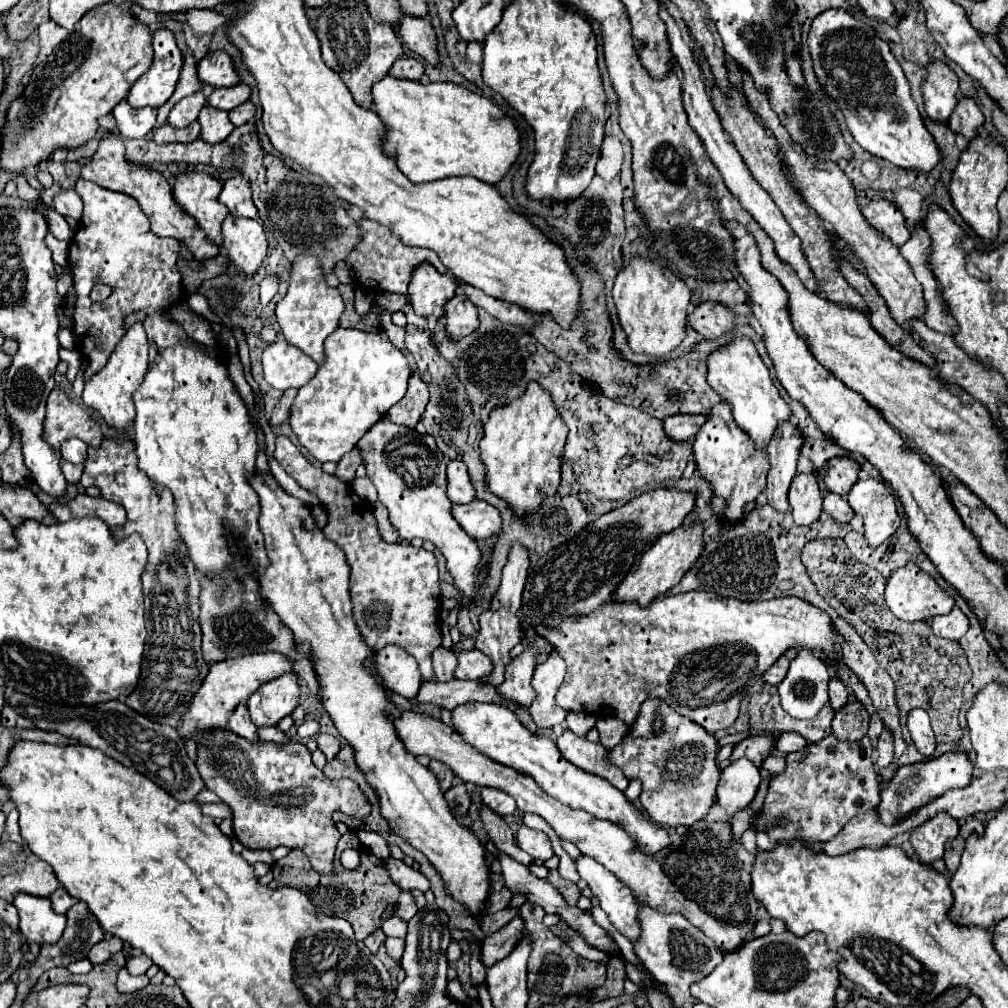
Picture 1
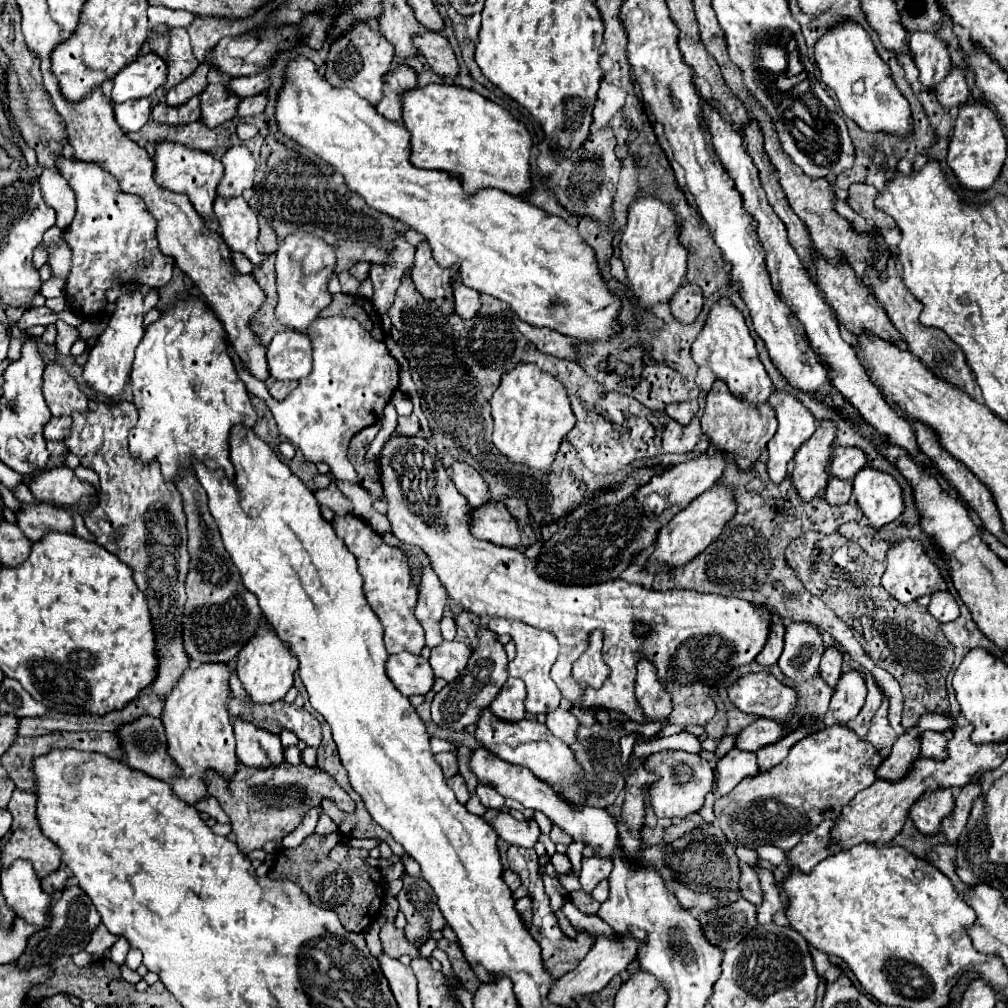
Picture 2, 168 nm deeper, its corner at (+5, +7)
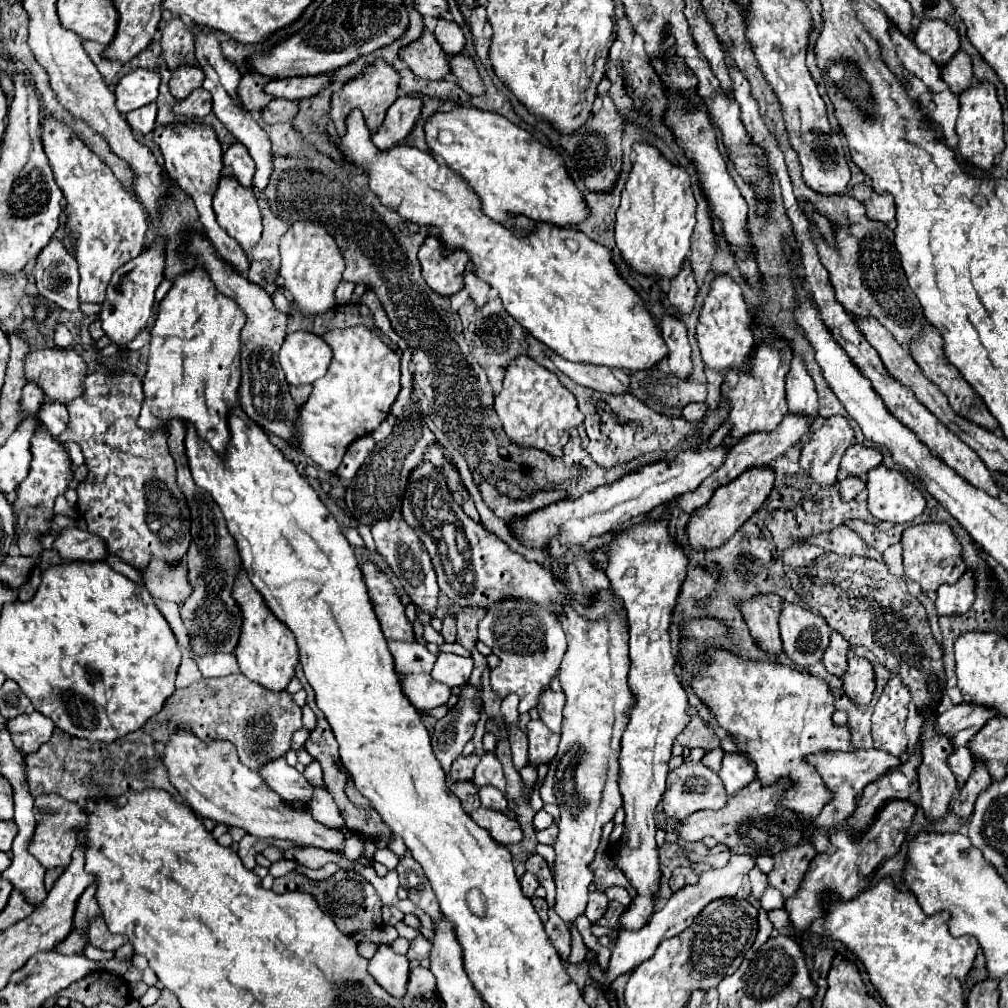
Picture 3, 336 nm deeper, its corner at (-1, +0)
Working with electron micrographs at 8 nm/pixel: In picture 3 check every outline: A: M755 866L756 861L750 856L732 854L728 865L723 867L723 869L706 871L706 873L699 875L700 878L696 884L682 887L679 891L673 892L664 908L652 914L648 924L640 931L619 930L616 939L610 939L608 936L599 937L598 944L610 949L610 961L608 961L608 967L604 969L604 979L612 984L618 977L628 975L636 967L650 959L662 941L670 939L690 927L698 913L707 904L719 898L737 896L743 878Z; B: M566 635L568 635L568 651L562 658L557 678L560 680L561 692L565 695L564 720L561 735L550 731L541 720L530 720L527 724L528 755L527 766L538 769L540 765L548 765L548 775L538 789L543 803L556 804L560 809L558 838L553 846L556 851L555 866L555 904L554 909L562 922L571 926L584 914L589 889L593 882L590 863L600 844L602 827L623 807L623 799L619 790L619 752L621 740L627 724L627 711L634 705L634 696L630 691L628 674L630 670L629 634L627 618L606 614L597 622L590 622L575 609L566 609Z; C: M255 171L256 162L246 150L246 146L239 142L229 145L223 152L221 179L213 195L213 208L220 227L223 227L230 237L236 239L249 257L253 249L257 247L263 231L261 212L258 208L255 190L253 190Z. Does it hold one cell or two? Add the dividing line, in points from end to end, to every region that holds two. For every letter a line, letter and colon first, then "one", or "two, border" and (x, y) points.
A: one
B: two, border (559, 735), (558, 748), (550, 760), (549, 766)
C: two, border (221, 178), (232, 176), (243, 186), (252, 189)

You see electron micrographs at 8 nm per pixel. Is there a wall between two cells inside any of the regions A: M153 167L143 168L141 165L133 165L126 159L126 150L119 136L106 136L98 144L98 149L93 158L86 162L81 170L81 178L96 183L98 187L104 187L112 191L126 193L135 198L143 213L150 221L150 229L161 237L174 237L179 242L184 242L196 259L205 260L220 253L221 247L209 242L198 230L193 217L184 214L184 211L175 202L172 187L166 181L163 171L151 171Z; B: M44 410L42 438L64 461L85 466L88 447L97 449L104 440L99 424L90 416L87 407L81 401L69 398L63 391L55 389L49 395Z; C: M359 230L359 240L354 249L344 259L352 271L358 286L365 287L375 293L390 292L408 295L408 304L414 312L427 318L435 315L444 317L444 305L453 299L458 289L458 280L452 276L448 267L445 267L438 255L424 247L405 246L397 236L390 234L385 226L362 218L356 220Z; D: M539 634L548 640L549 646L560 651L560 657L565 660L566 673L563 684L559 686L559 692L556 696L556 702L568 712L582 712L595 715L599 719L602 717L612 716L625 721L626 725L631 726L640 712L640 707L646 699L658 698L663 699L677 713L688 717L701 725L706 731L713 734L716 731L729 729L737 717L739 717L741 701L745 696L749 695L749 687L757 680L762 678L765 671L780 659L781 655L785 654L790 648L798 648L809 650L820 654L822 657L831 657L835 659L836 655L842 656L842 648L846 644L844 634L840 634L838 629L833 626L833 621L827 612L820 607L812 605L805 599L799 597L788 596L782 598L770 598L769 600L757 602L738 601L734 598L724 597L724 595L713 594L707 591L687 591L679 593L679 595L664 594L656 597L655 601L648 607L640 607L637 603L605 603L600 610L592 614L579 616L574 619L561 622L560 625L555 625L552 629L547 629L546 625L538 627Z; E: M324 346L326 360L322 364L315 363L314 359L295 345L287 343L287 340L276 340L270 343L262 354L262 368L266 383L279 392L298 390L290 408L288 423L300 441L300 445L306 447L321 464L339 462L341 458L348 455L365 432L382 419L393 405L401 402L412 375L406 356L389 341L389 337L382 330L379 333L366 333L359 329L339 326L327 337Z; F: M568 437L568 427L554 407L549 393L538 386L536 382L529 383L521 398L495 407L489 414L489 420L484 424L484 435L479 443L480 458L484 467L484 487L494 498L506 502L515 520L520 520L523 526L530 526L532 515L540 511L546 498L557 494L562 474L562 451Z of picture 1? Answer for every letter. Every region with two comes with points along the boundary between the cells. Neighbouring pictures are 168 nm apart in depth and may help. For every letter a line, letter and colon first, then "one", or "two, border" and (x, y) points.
A: one
B: two, border (88, 446), (80, 438), (73, 437), (69, 438), (60, 447), (60, 453)
C: two, border (451, 276), (440, 272), (430, 263), (422, 262), (410, 275), (407, 294)
D: one
E: two, border (318, 364), (316, 373), (298, 390)
F: one

